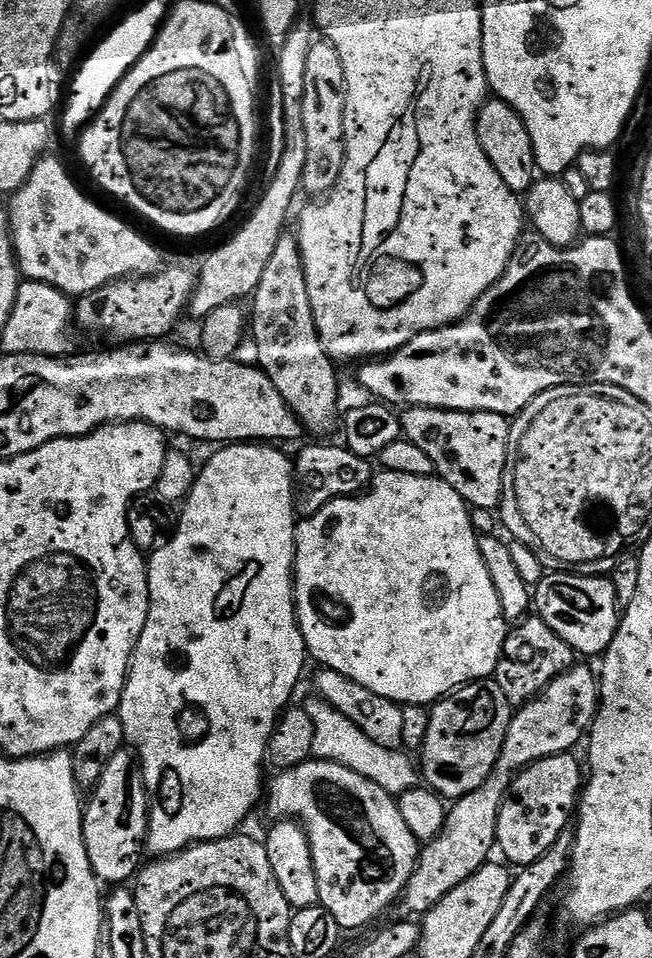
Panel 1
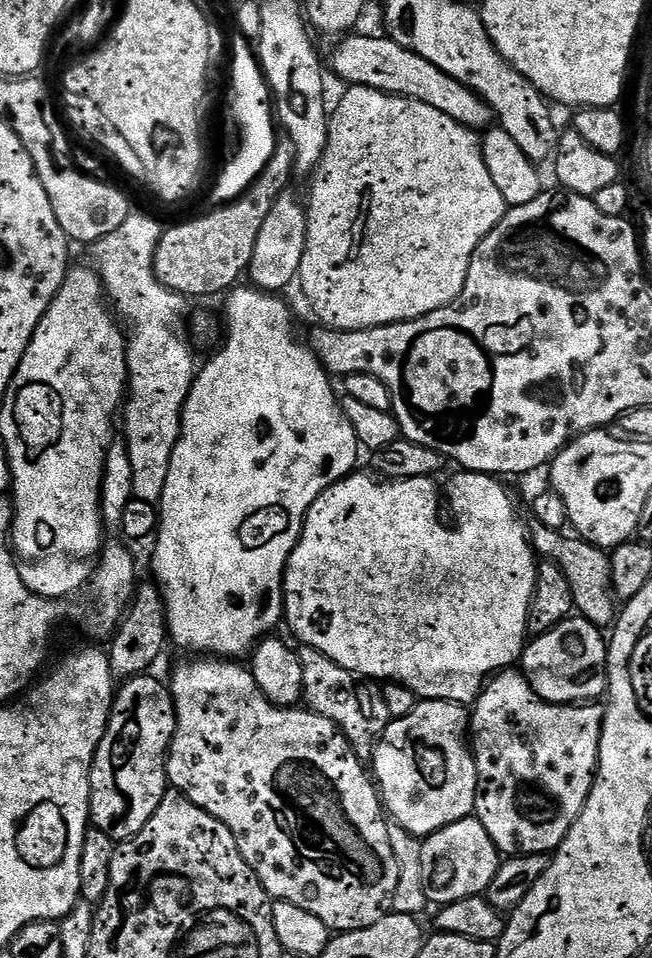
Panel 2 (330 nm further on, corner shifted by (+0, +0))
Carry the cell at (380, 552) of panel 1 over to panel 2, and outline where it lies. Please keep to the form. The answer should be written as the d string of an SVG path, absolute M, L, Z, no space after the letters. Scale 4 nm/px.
M361 470L353 471L352 475L345 476L343 480L339 480L336 484L332 484L328 489L321 494L314 502L314 506L310 506L310 510L304 519L304 529L300 535L300 541L296 543L296 549L290 554L288 565L284 568L284 615L283 619L286 624L292 627L292 632L301 641L299 642L303 647L313 648L322 654L326 654L326 658L330 658L330 662L334 662L338 666L342 666L348 672L356 673L357 677L367 678L372 682L395 682L397 684L404 684L411 692L416 693L420 700L449 700L455 704L462 704L465 706L475 705L476 699L479 698L481 692L484 690L484 685L488 683L489 679L496 675L497 672L503 672L511 669L512 664L521 659L526 647L526 637L529 635L528 631L528 611L532 605L532 595L536 593L536 570L538 567L537 557L532 551L530 537L526 531L525 521L520 521L516 517L516 508L508 497L508 492L503 488L503 484L497 477L488 476L482 472L465 472L463 470L457 471L448 482L446 488L448 495L446 500L453 511L455 522L453 529L442 526L438 522L438 506L442 501L442 496L436 493L436 480L431 476L423 476L422 478L410 478L409 480L388 480L384 484L376 484L376 480L372 476L367 476Z

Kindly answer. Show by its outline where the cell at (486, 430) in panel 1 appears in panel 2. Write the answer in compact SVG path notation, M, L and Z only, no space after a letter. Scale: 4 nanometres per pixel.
M535 519L527 525L526 531L533 553L544 560L556 561L566 578L570 578L570 590L576 603L575 611L596 628L611 629L618 615L618 597L612 579L612 561L609 553L586 540L550 530L550 526L542 526L542 522Z

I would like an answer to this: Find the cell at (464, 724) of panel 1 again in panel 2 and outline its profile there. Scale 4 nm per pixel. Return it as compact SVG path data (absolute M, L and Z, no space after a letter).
M420 700L410 714L402 718L392 720L379 742L376 744L376 750L370 757L370 772L374 777L374 783L380 793L381 801L386 809L387 815L395 823L402 825L410 834L421 838L434 834L446 826L450 826L459 820L469 819L476 811L476 758L472 755L470 747L470 712L465 705L455 704L449 700Z

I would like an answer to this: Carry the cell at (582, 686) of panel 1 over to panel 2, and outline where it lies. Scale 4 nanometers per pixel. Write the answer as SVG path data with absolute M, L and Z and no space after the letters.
M579 614L573 615L555 624L549 632L527 641L522 671L534 694L551 704L599 701L608 690L608 640L589 620Z

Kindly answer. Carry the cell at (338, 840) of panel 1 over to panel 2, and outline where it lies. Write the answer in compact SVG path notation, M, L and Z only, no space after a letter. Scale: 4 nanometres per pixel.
M208 654L188 659L192 660L182 661L173 670L172 680L170 679L172 701L176 707L176 729L168 751L169 785L186 798L190 798L194 806L206 810L206 814L218 818L228 827L230 834L234 834L234 842L238 842L242 858L246 858L250 870L254 870L260 885L273 901L294 902L294 906L310 910L314 918L322 918L322 922L326 922L329 930L336 934L374 926L374 922L381 920L389 911L394 886L398 886L398 862L394 862L394 850L390 850L386 809L365 761L357 756L350 742L341 734L338 725L330 722L330 718L304 706L279 708L277 704L271 704L266 694L262 694L251 671L245 665L244 668L240 665L243 663L233 662L228 658L213 658Z

